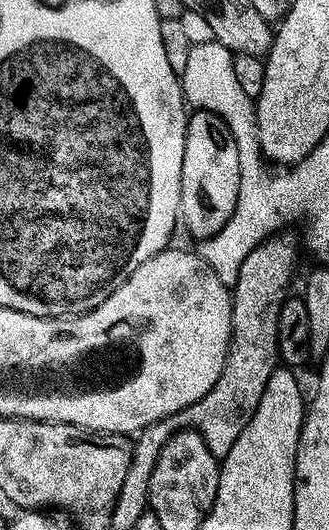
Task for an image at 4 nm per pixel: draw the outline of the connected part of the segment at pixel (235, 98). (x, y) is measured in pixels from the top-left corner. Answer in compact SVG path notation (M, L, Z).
M205 42L190 47L188 64L184 64L184 72L180 75L182 97L194 110L207 110L220 116L232 132L236 140L236 148L240 152L242 162L263 162L264 155L258 142L258 116L255 103L246 95L238 74L234 71L232 51L219 42Z

